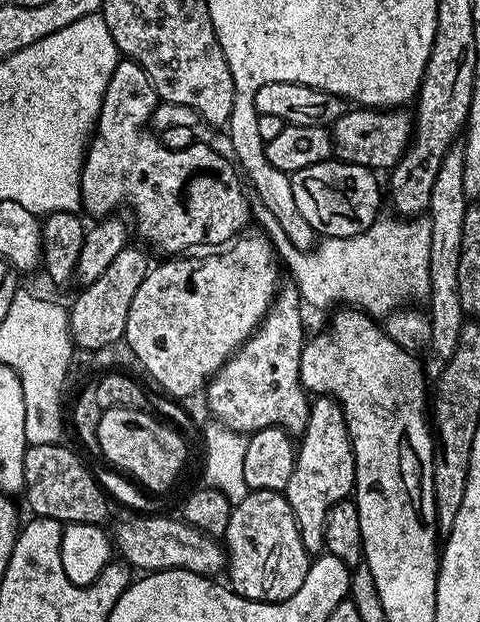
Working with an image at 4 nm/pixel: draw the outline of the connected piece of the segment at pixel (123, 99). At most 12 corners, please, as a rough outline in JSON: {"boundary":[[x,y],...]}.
{"boundary":[[121,59],[85,150],[82,208],[128,205],[163,255],[252,220],[236,166],[165,147]]}

